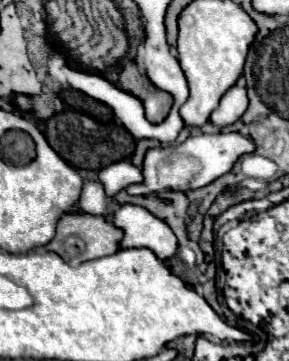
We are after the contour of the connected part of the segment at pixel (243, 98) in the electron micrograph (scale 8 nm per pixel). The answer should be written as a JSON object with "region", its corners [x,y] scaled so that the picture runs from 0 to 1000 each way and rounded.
{"region":[[[817,233],[803,238],[803,249],[789,249],[789,260],[775,260],[754,299],[727,316],[727,338],[740,349],[796,349],[851,310],[851,299],[858,299],[851,244]]]}

